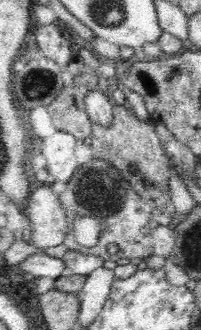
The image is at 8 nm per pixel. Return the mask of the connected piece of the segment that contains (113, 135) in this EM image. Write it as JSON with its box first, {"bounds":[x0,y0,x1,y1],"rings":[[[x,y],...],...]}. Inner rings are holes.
{"bounds":[91,106,175,224],"rings":[[[124,106],[114,108],[114,119],[111,126],[93,124],[91,148],[95,160],[105,161],[113,169],[119,170],[123,178],[133,186],[147,202],[151,202],[153,224],[173,224],[175,207],[169,195],[169,178],[171,178],[171,161],[164,155],[163,148],[154,128],[128,111]],[[163,218],[163,220],[159,220]]]}

